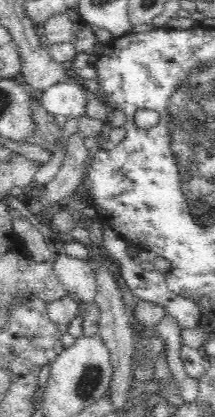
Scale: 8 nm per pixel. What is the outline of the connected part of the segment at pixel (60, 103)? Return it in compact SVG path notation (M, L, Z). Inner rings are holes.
M73 80L50 86L39 95L39 100L53 116L82 117L86 116L88 95L82 82Z

